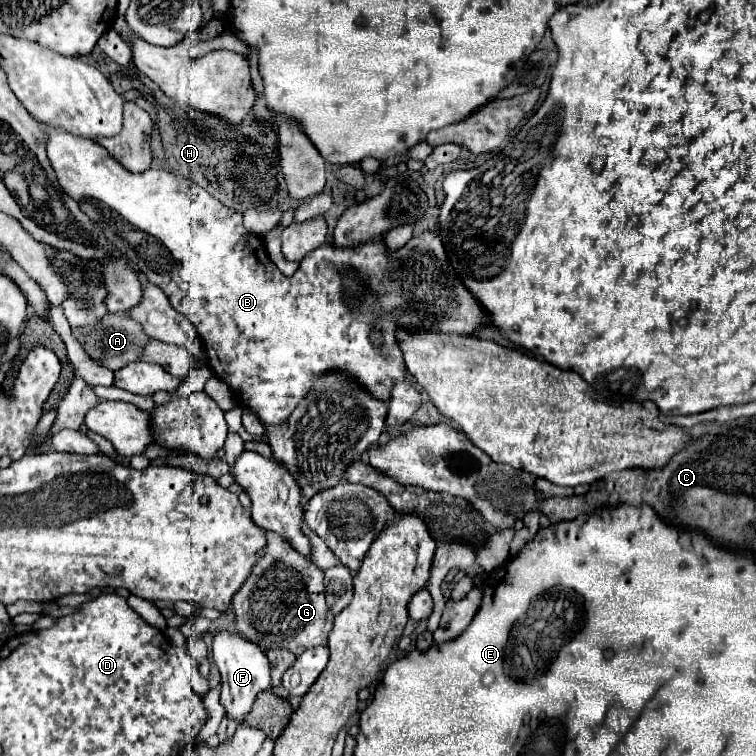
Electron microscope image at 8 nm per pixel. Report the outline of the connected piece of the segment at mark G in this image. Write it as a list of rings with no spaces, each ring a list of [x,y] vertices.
[[[267,531],[267,551],[231,601],[235,629],[263,651],[287,649],[301,655],[309,647],[325,645],[335,615],[327,609],[323,589],[323,571],[299,557],[283,537]]]

